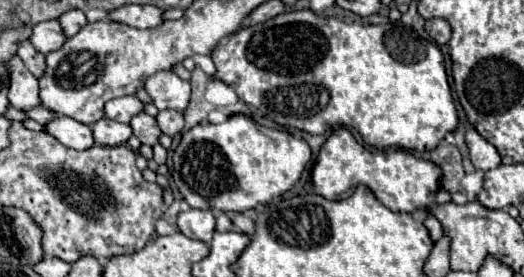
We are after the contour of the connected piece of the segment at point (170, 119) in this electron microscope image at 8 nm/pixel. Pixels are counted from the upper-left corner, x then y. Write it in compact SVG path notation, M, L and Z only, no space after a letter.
M160 110L158 116L156 116L156 120L158 120L160 130L164 134L168 134L168 136L176 136L184 128L182 112L176 112L176 110Z

